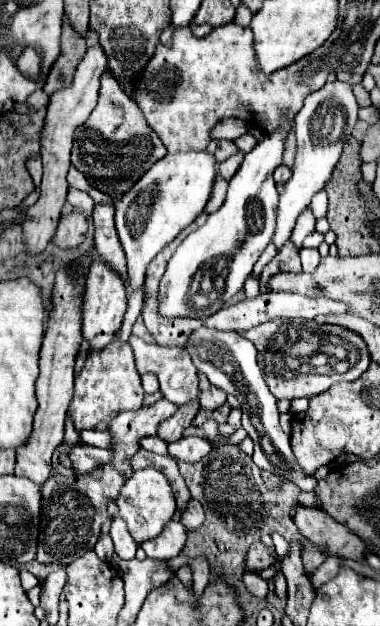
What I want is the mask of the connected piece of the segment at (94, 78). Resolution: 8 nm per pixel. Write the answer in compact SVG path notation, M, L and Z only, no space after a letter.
M96 42L94 46L90 46L82 58L82 62L78 64L72 84L54 92L50 98L50 106L46 112L46 126L42 130L42 162L44 162L44 178L42 178L42 186L40 186L40 198L34 206L28 208L26 212L26 220L24 220L24 240L30 246L30 252L38 254L46 248L46 244L50 242L50 238L56 232L58 226L58 218L60 218L60 210L66 202L66 194L68 194L68 182L66 182L66 174L70 168L70 154L72 154L72 144L74 144L74 132L78 130L78 126L82 126L86 122L86 118L90 116L90 112L94 110L94 106L98 104L98 90L100 90L100 78L102 74L110 72L108 68L108 58L100 46L100 42Z

